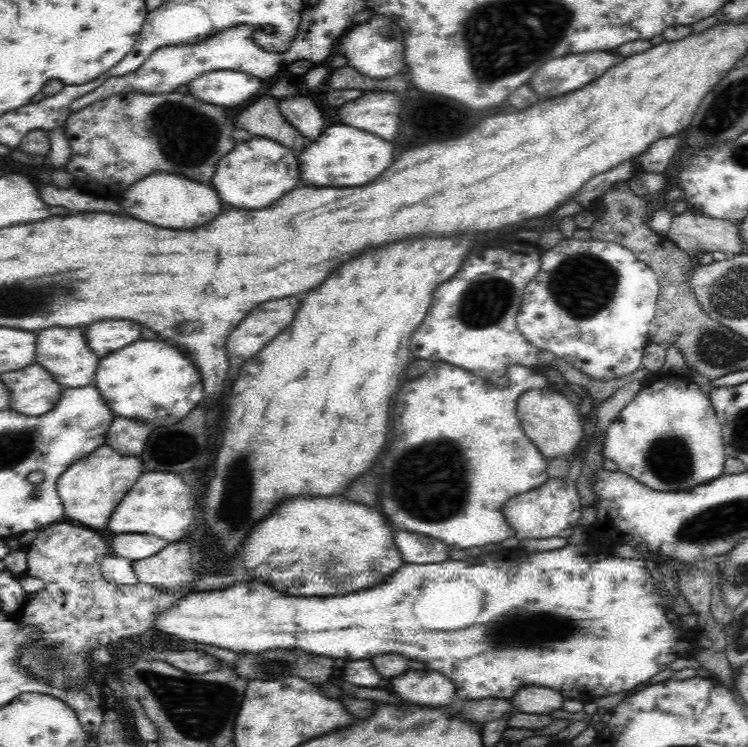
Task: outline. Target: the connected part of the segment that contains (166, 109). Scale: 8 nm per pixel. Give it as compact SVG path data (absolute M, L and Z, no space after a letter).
M122 92L69 114L64 125L64 134L68 137L72 156L65 168L74 175L74 187L80 193L97 199L122 194L134 182L154 172L181 174L196 182L210 182L220 158L224 158L236 146L232 130L234 126L226 116L224 108L218 106L214 108L206 102L196 100L194 96L177 92L170 94Z

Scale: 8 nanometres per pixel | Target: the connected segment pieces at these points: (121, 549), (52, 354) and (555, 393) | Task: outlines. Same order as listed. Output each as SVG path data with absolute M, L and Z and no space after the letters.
M114 534L112 554L138 561L158 554L168 542L151 534Z
M50 328L38 334L38 348L36 348L36 362L44 367L57 384L64 390L82 388L95 382L98 362L101 360L86 343L82 328Z
M554 386L550 389L530 390L520 394L516 404L517 415L525 435L532 440L546 461L576 454L578 444L584 438L578 408Z

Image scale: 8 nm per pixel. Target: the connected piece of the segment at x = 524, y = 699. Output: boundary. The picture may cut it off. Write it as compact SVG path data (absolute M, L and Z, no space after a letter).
M528 686L520 688L512 698L518 712L526 714L552 714L562 708L562 695L545 686Z

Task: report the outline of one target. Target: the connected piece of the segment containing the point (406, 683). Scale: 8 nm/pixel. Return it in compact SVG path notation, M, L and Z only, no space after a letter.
M412 672L394 678L392 692L412 704L420 706L446 706L456 698L454 684L438 672Z

